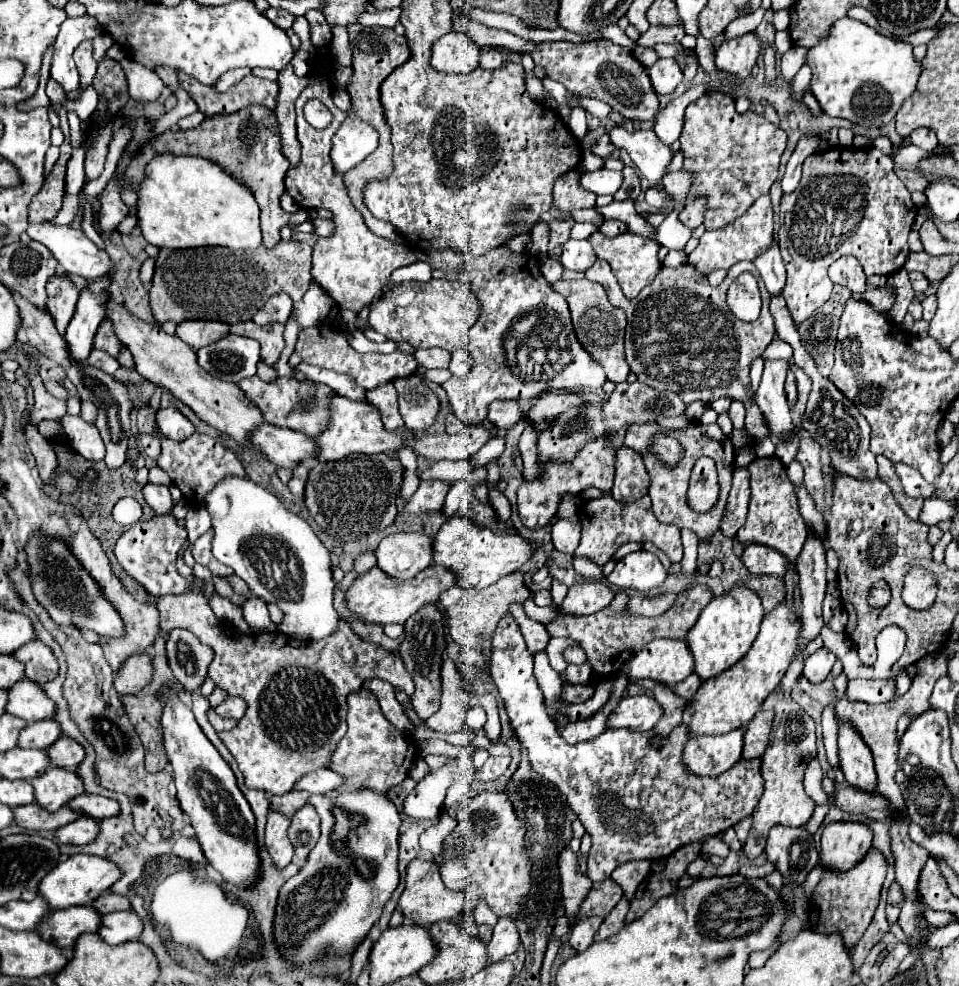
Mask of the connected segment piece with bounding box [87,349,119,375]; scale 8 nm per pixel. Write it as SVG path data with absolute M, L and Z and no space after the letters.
M93 349L87 361L89 361L89 365L91 365L91 367L97 367L97 369L101 369L101 371L109 373L109 375L111 375L111 373L115 373L115 369L119 369L117 359L113 359L109 353L99 351L99 349Z

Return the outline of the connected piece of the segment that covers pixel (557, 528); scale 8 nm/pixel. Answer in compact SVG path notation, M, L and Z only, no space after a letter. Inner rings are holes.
M573 517L573 519L559 519L553 527L551 527L551 541L553 547L561 553L573 555L575 547L577 547L577 535L581 533L581 523Z

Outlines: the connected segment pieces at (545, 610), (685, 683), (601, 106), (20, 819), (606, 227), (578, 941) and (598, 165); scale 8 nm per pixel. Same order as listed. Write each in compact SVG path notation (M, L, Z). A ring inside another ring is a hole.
M531 593L531 597L529 597L529 601L525 601L523 603L523 609L525 609L525 615L529 617L529 619L535 619L542 624L547 624L555 617L559 617L559 607L537 607L535 603L533 603L533 593Z
M691 673L687 679L683 679L681 683L677 683L677 685L673 685L673 691L675 691L675 695L679 695L679 697L683 697L683 699L689 699L689 697L693 697L693 693L699 689L699 681L697 681L697 675L695 673Z
M580 97L578 100L568 100L568 106L574 107L580 105L587 111L591 113L593 117L599 117L603 121L607 121L607 115L611 111L611 107L607 103L601 103L601 101L595 101L595 99L585 99L585 97Z
M37 803L21 805L21 807L13 809L13 823L19 827L25 827L29 831L41 831L41 829L55 831L77 817L79 817L79 813L71 811L67 805L55 813L45 813Z
M605 221L601 225L601 233L613 237L613 235L619 235L619 233L625 233L627 231L627 225L621 223L621 221Z
M590 917L587 919L581 919L573 925L571 929L571 937L569 937L569 945L575 949L575 951L585 951L591 943L593 943L593 935L597 933L599 925L603 922L601 917Z
M584 151L582 154L585 154L581 157L583 171L597 171L605 166L605 161L601 157L597 157L589 151Z

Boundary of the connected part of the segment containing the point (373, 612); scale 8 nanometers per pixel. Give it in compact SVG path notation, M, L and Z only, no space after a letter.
M431 565L409 581L393 581L393 577L385 577L381 569L373 567L367 573L357 575L353 585L345 593L345 601L347 601L347 609L363 623L369 625L405 623L423 605L437 603L439 595L449 587L453 587L453 575L447 569L441 569L441 565Z

